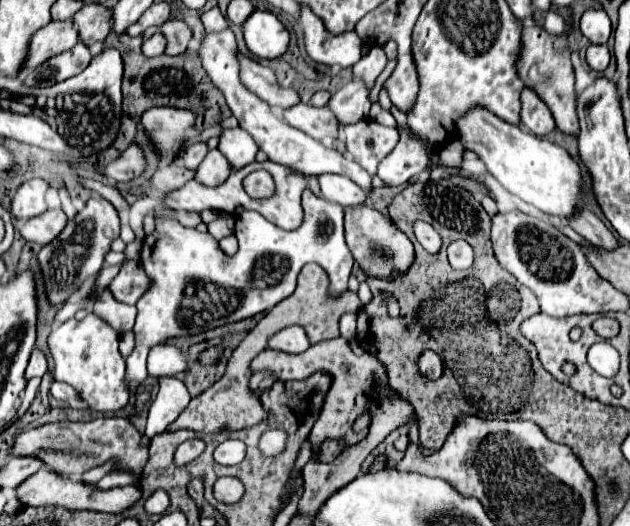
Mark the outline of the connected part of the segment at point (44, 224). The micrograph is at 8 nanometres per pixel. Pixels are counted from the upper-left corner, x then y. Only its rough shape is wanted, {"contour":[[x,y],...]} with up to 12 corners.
{"contour":[[49,209],[23,223],[29,243],[47,245],[65,227],[61,209]]}

